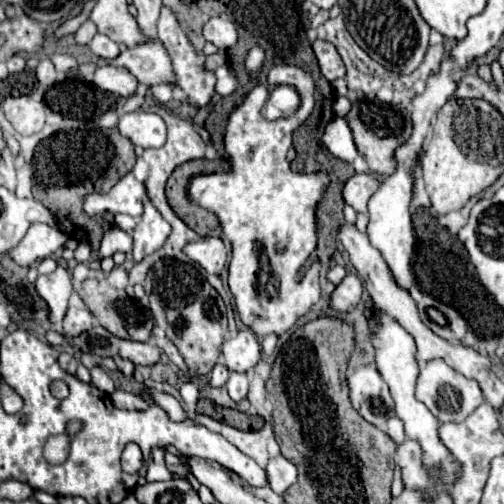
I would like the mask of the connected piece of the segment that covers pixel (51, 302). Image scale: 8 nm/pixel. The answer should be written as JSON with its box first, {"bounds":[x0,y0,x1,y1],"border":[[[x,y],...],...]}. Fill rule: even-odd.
{"bounds":[36,267,72,325],"border":[[[56,267],[50,275],[40,275],[36,279],[36,291],[48,305],[48,321],[58,325],[68,309],[68,299],[72,295],[70,273],[64,267]]]}

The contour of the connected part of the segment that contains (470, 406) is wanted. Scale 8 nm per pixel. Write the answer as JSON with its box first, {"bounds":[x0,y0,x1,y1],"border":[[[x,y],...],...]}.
{"bounds":[416,359,484,423],"border":[[[432,359],[428,361],[418,375],[418,383],[416,383],[416,397],[418,401],[422,401],[442,423],[448,421],[464,421],[480,403],[484,403],[482,391],[478,387],[476,381],[466,379],[464,375],[456,373],[452,367],[448,367],[444,361],[440,359]]]}

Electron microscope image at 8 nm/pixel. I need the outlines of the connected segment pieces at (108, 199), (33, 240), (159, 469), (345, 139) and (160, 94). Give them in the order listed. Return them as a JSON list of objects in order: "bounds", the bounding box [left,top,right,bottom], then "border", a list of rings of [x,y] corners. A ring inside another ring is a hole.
[{"bounds":[84,173,146,217],"border":[[[132,173],[124,175],[108,193],[92,193],[86,197],[84,211],[88,215],[98,215],[104,211],[126,213],[132,217],[142,215],[142,201],[146,197],[146,187]]]},{"bounds":[10,223,66,267],"border":[[[32,223],[26,237],[10,251],[10,257],[22,267],[30,267],[32,263],[40,263],[44,257],[50,257],[66,243],[66,239],[66,233],[56,225]]]},{"bounds":[146,449,172,481],"border":[[[154,449],[150,455],[150,463],[148,463],[148,473],[146,473],[146,481],[170,481],[172,473],[166,469],[164,465],[164,451],[162,449]]]},{"bounds":[322,117,358,163],"border":[[[340,117],[332,119],[332,121],[326,125],[322,143],[324,143],[324,147],[326,147],[336,159],[342,159],[342,161],[346,161],[346,163],[352,163],[352,161],[356,159],[356,155],[358,155],[356,145],[354,145],[354,139],[352,139],[352,131],[350,131],[350,127],[346,125],[346,121],[340,119]]]},{"bounds":[152,85,172,105],"border":[[[154,85],[154,87],[152,87],[152,95],[154,95],[154,99],[156,99],[158,103],[162,103],[162,105],[166,105],[168,101],[172,101],[172,89],[170,89],[170,87]]]}]

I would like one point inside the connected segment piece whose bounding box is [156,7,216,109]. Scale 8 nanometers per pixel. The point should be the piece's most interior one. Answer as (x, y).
(199, 86)

